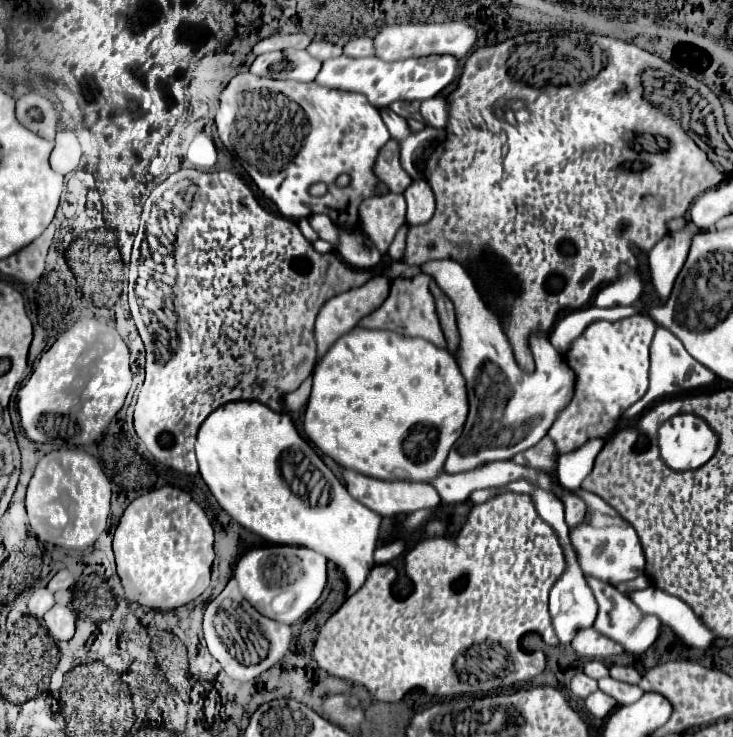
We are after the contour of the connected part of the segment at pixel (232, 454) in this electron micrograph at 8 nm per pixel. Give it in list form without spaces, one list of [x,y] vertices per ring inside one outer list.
[[[233,401],[233,403],[227,403],[223,407],[219,407],[217,411],[213,411],[201,425],[199,433],[196,435],[195,443],[193,447],[189,449],[187,453],[189,461],[195,461],[197,463],[197,473],[187,473],[187,474],[200,474],[203,477],[203,481],[207,483],[207,487],[211,489],[211,493],[215,495],[217,503],[239,523],[243,525],[245,529],[257,533],[259,537],[267,539],[269,543],[277,543],[277,545],[299,545],[299,547],[307,547],[307,549],[315,549],[317,553],[323,553],[329,561],[337,563],[343,571],[345,571],[345,577],[347,577],[347,597],[353,595],[365,581],[367,573],[371,571],[371,565],[373,565],[373,551],[375,551],[375,543],[377,543],[377,531],[379,531],[379,525],[381,525],[381,517],[375,513],[375,511],[369,511],[369,507],[357,503],[357,499],[353,499],[347,489],[343,487],[343,483],[327,469],[327,465],[321,461],[321,457],[313,451],[313,447],[297,433],[295,425],[293,425],[293,419],[289,413],[275,413],[271,411],[269,407],[265,407],[263,403],[259,401]]]

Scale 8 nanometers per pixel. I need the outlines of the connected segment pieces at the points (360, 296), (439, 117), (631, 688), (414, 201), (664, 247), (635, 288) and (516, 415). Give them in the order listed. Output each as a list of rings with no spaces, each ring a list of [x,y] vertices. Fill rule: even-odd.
[[[382,276],[382,286],[378,278],[371,278],[364,285],[357,288],[353,287],[353,291],[343,291],[341,295],[335,295],[333,299],[329,299],[329,301],[321,307],[321,311],[319,311],[315,322],[317,357],[321,357],[341,335],[349,333],[349,331],[359,323],[361,317],[365,317],[365,315],[369,315],[371,311],[375,311],[388,297],[389,290],[389,281]]]
[[[435,95],[421,103],[421,115],[431,127],[445,127],[449,117],[449,99],[447,95]]]
[[[611,677],[607,679],[599,679],[599,689],[603,693],[607,693],[609,697],[613,697],[619,705],[631,705],[637,699],[641,699],[643,691],[637,685],[629,685],[629,683],[619,683]]]
[[[423,179],[413,181],[403,195],[407,199],[407,223],[409,225],[427,223],[435,211],[435,199],[429,183]]]
[[[689,221],[683,231],[669,233],[647,255],[649,281],[661,301],[667,301],[671,295],[673,283],[687,259],[693,233],[697,233],[697,227]]]
[[[621,271],[619,279],[609,283],[605,289],[601,289],[595,295],[597,307],[615,307],[615,305],[631,305],[639,299],[643,291],[643,283],[637,271]]]
[[[435,259],[423,263],[421,271],[433,275],[435,281],[439,281],[443,293],[455,305],[457,327],[461,337],[459,347],[455,351],[455,359],[461,369],[461,375],[467,381],[469,395],[469,417],[465,421],[461,437],[449,451],[445,471],[473,471],[475,467],[481,467],[489,461],[507,461],[515,453],[535,447],[547,435],[561,407],[569,403],[575,383],[573,371],[553,349],[548,334],[533,334],[529,338],[529,348],[536,366],[535,373],[523,373],[515,363],[511,351],[513,347],[499,319],[493,317],[493,311],[489,311],[489,307],[483,305],[483,299],[479,299],[471,275],[467,275],[463,267],[453,259]],[[507,391],[511,395],[505,399]]]

